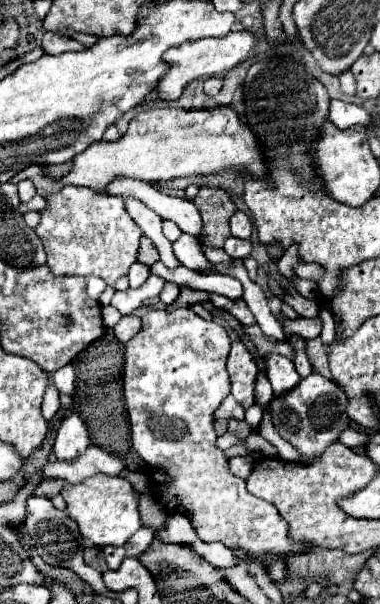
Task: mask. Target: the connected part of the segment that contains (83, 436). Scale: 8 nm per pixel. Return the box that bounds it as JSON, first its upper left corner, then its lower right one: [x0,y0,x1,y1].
[53,414,91,462]

